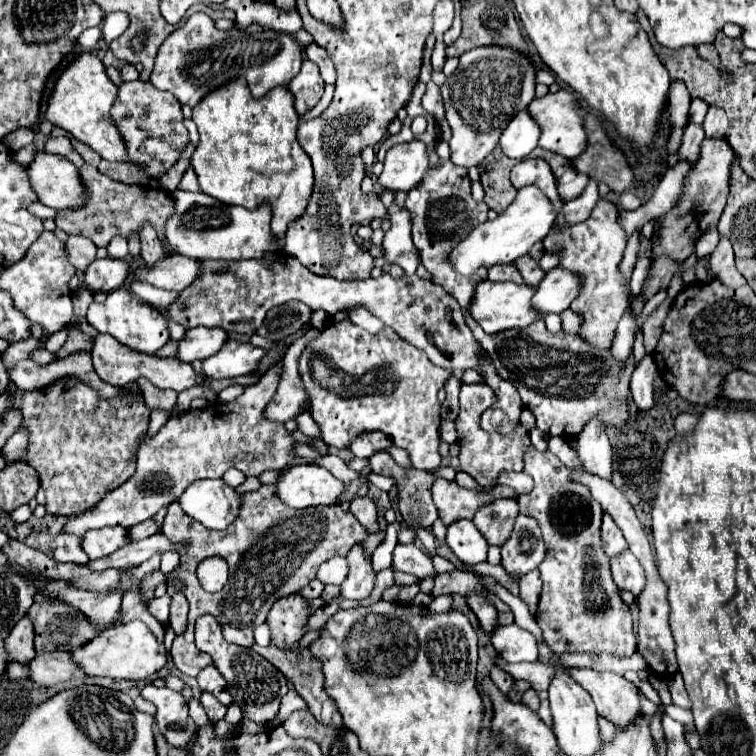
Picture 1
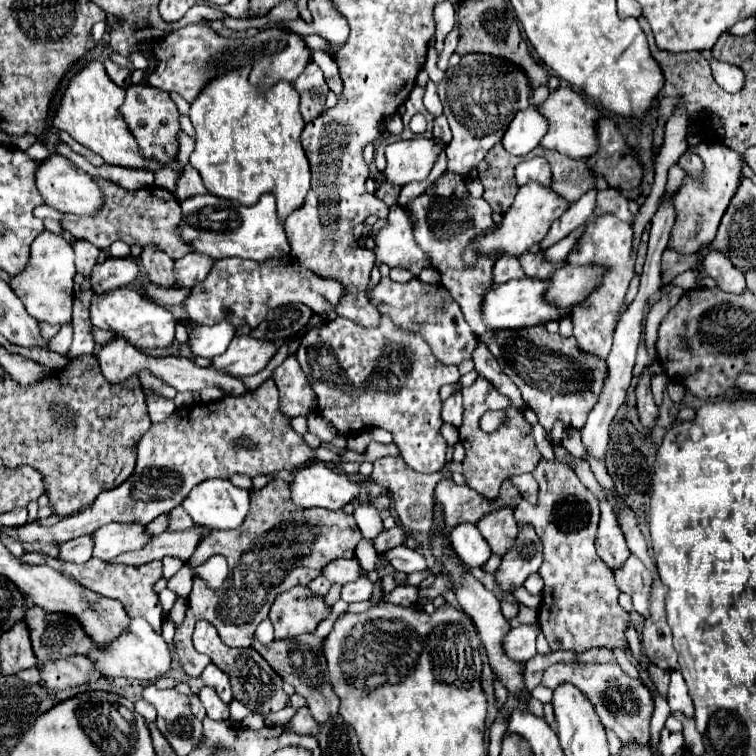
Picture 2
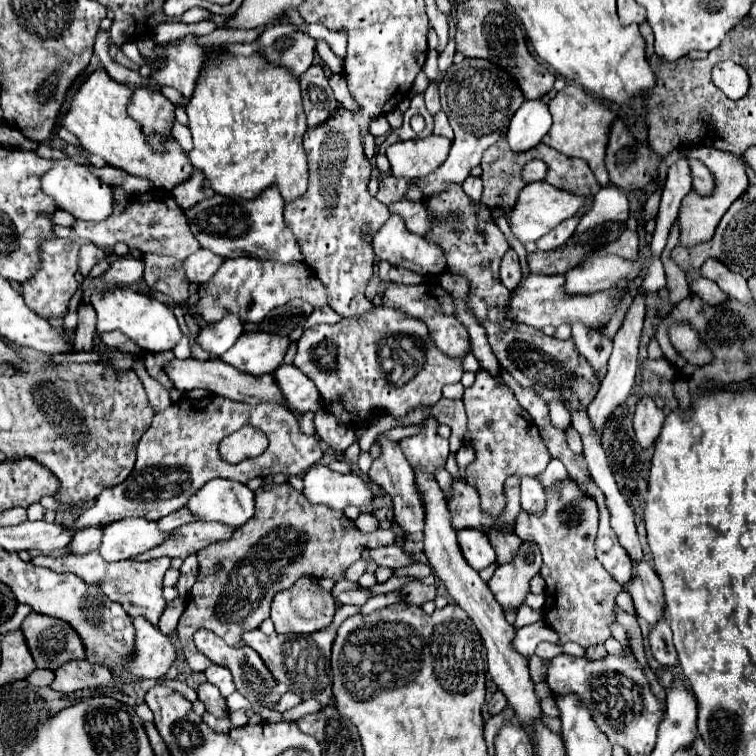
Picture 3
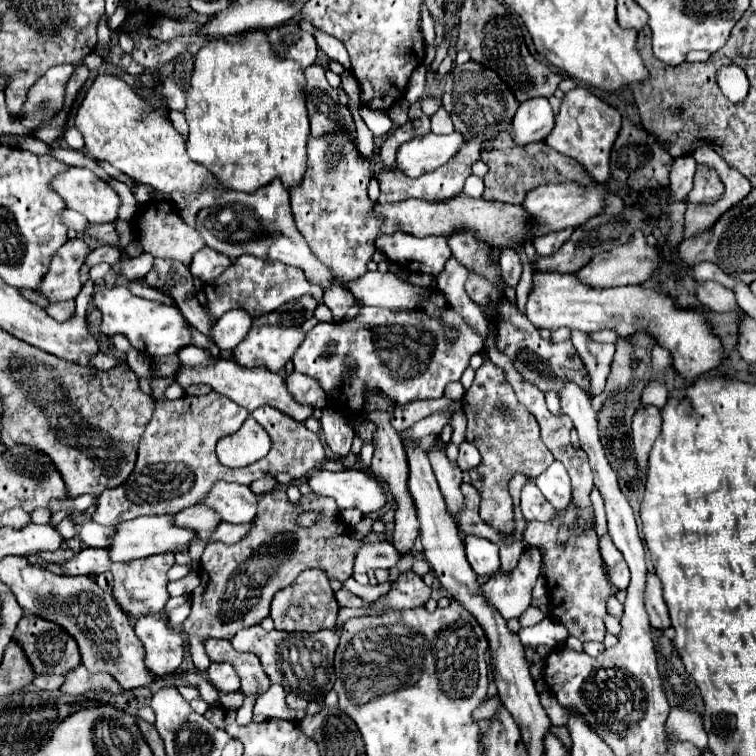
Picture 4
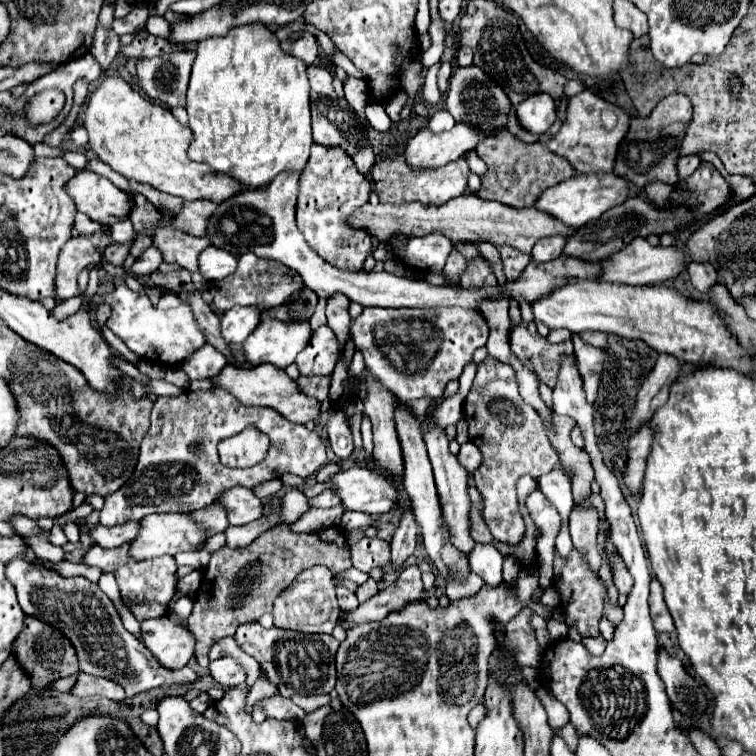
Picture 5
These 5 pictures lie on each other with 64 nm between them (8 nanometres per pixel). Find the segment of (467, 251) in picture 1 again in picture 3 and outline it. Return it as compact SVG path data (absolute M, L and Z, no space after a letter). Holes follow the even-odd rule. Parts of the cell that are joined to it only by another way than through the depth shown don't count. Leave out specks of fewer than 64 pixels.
M532 182L520 192L520 198L518 198L514 210L510 212L512 234L522 244L536 242L546 232L550 232L550 228L556 228L562 220L568 220L570 216L578 216L578 212L582 212L584 206L586 206L586 198L582 198L582 196L576 196L576 194L562 190L562 188L554 188L546 182Z

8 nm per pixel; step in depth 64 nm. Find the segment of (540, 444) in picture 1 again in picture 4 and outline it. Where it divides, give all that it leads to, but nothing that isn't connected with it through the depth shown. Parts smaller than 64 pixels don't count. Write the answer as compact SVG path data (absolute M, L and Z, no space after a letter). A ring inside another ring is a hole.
M554 462L544 474L540 474L536 480L536 486L544 494L544 498L556 508L556 510L566 510L566 506L572 502L570 496L570 476L564 468L562 462Z

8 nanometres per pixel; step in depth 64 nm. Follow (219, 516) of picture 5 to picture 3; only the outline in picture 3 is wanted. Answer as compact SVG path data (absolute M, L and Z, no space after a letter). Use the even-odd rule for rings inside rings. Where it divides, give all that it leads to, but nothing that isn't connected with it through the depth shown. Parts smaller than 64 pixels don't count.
M182 508L182 510L178 510L178 512L174 512L174 514L158 520L158 524L160 524L162 530L174 530L174 528L180 528L180 526L190 524L190 522L196 522L196 520L194 520L194 514L188 512L188 508Z

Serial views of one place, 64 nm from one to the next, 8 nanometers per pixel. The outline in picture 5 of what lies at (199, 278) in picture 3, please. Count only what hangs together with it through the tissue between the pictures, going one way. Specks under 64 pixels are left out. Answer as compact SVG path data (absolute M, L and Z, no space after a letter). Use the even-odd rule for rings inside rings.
M208 246L200 254L198 262L200 262L200 274L206 280L224 280L238 266L238 258L234 254L222 248L214 248L214 246Z

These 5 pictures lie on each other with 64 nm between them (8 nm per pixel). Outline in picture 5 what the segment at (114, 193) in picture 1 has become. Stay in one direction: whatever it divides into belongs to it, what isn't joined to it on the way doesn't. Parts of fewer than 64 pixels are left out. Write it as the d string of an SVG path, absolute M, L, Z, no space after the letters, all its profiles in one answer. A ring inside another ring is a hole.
M158 226L156 228L156 236L154 236L154 246L158 246L164 254L164 262L174 262L182 268L186 268L188 272L198 272L198 256L204 248L210 246L210 240L206 240L206 236L196 238L190 234L184 234L180 230L176 230L174 226Z

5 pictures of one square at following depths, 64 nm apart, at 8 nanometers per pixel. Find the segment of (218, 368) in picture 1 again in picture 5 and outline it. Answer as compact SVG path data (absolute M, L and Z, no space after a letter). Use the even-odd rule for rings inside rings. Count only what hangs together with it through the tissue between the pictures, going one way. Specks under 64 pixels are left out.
M268 318L258 324L242 348L246 360L254 366L270 362L278 368L286 368L296 360L298 352L306 348L310 336L312 328L308 322L282 322Z

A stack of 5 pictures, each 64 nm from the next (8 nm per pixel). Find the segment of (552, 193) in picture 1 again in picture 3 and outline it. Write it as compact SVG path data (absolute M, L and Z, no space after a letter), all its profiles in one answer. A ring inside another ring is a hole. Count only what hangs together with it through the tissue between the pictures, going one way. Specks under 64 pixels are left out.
M532 160L524 166L522 170L522 178L526 182L536 182L536 180L544 180L544 174L546 174L546 164L542 160Z

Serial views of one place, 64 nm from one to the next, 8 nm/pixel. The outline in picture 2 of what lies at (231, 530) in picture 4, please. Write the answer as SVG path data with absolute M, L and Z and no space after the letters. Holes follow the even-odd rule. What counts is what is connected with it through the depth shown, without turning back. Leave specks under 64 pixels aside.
M202 526L186 530L186 532L164 532L164 534L154 536L142 550L120 554L118 558L114 558L114 562L140 566L152 560L162 560L164 556L176 556L182 562L186 562L194 554L198 540L202 540L206 532L210 532L210 528L202 528Z

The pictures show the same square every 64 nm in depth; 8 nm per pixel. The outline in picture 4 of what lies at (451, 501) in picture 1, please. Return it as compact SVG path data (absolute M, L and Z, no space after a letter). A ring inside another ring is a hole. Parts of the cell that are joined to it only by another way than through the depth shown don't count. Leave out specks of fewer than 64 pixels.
M462 484L464 492L464 510L460 514L460 530L470 536L480 536L486 538L494 544L508 544L510 538L502 538L492 526L488 526L484 520L478 516L478 504L480 504L480 494L472 484Z

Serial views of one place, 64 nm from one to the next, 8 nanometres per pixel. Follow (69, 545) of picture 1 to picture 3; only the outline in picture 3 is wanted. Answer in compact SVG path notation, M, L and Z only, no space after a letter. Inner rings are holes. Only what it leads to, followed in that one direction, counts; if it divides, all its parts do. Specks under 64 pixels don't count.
M82 528L82 532L76 534L76 538L68 546L68 554L82 556L94 548L98 548L102 540L102 528Z

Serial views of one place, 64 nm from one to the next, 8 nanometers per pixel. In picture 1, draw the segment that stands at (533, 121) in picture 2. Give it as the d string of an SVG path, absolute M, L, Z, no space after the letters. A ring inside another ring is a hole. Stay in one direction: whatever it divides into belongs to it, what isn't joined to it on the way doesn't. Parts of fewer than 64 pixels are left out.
M522 110L504 130L500 138L500 148L504 150L506 156L524 160L524 156L528 156L538 146L540 132L542 130L538 128L538 122L526 110Z

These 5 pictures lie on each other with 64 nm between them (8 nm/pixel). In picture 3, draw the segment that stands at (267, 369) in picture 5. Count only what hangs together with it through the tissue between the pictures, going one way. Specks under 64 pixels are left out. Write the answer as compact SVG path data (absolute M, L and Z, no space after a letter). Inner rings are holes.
M194 358L188 360L172 360L166 364L166 374L172 380L172 384L182 390L194 390L194 388L208 388L218 396L236 400L236 402L246 402L246 404L262 404L262 402L276 402L276 404L286 404L282 400L282 390L278 390L278 384L274 384L274 376L272 374L262 374L262 376L250 376L248 372L238 372L236 368L230 368L230 364L226 364L220 358L212 358L208 362L200 362Z

